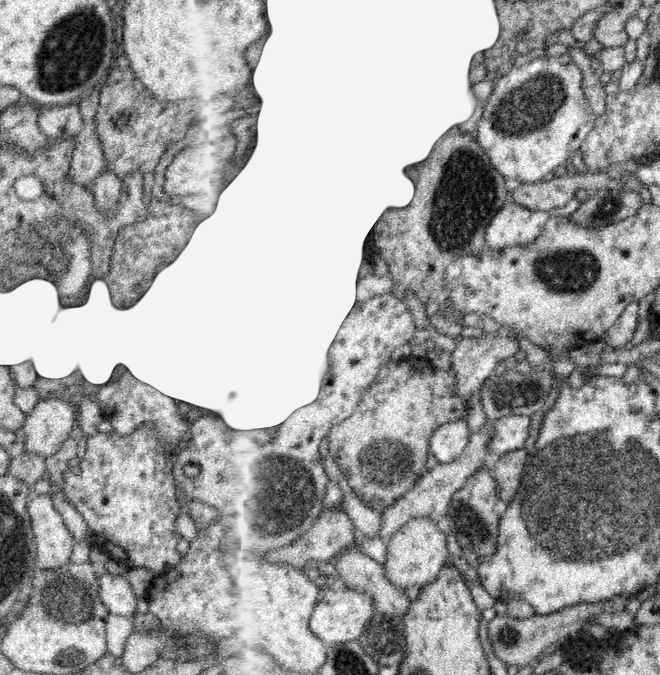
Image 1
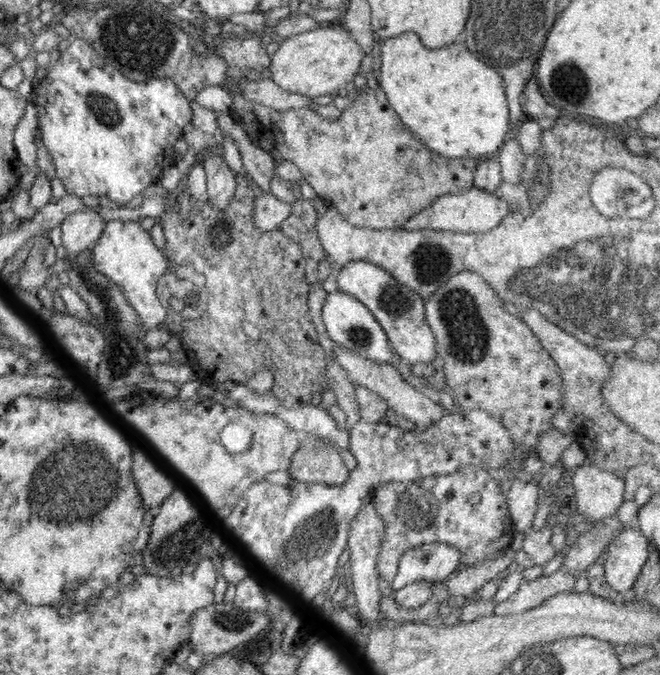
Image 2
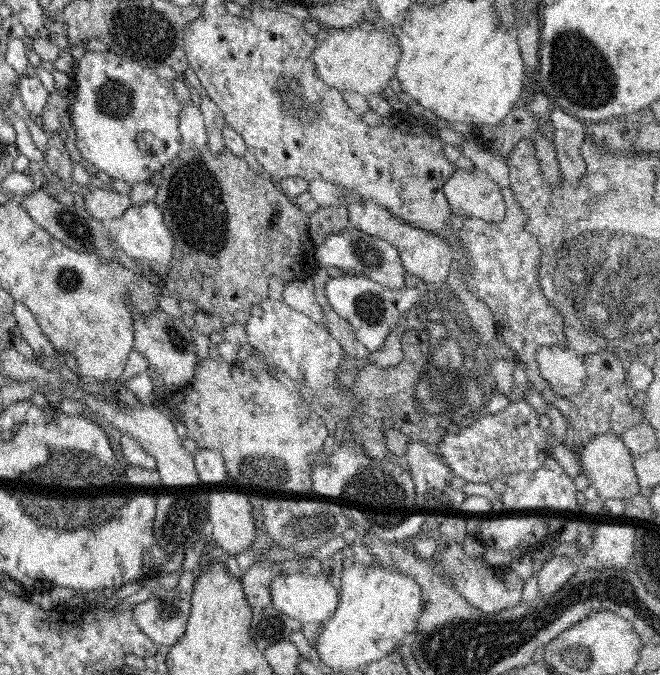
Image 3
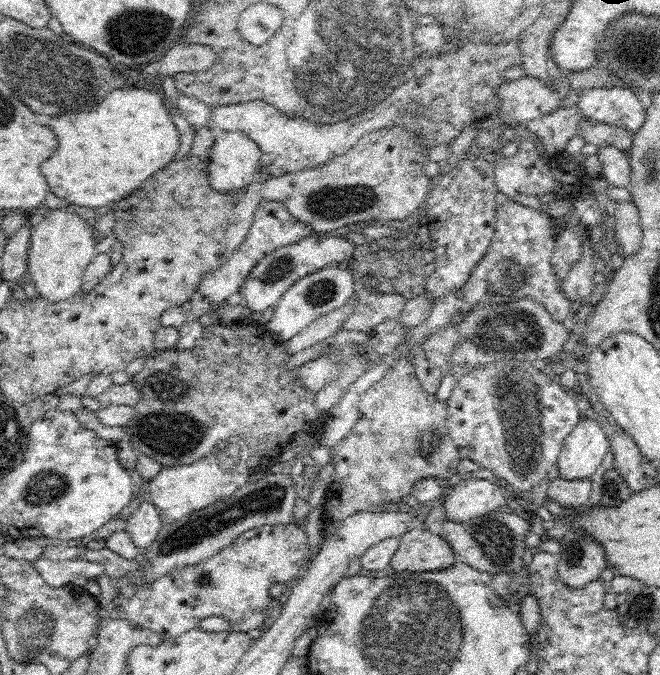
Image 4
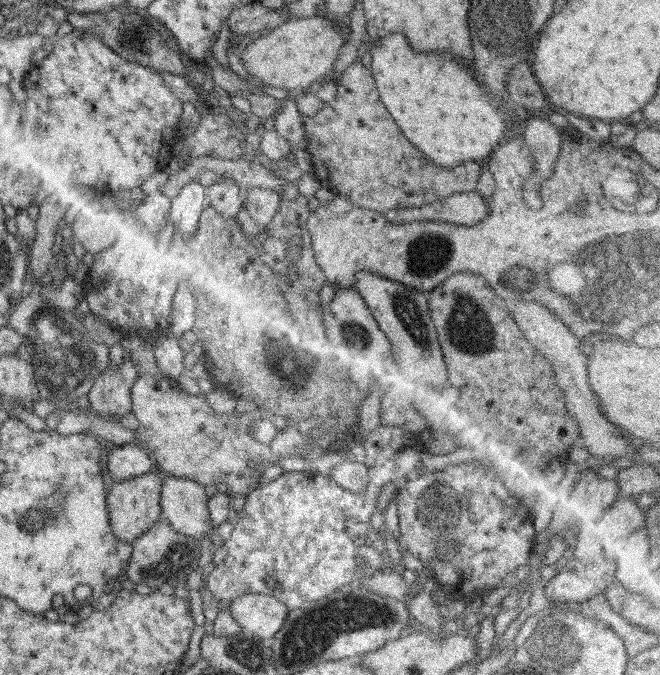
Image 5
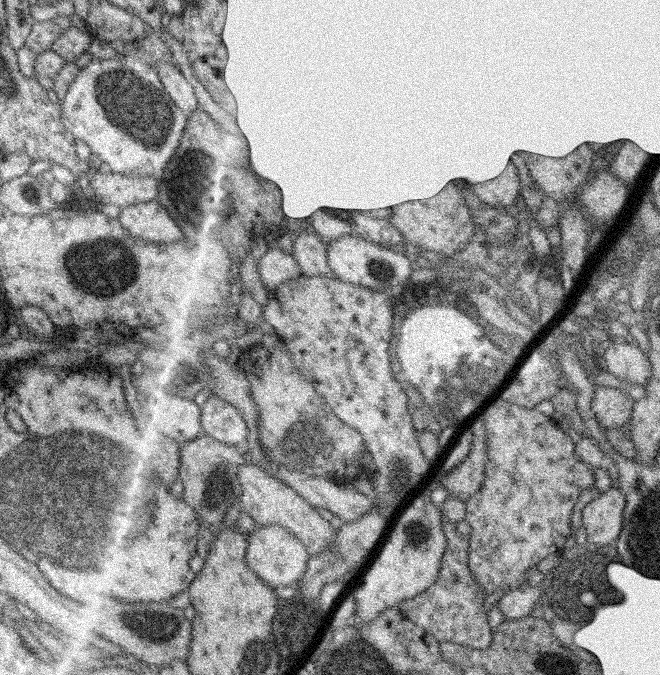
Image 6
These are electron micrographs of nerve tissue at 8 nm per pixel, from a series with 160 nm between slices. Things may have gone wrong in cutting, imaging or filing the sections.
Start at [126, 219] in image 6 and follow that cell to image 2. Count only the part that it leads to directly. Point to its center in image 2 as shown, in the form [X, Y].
[124, 251]

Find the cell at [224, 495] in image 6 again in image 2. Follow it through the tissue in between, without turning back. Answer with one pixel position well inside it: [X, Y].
[180, 537]

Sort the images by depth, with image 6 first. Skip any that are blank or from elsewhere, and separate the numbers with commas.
6, 1, 3, 4, 2, 5

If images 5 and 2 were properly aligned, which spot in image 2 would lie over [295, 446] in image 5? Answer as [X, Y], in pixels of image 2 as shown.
[274, 454]

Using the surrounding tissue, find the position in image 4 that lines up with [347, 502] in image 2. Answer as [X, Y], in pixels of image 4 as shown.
[483, 344]

